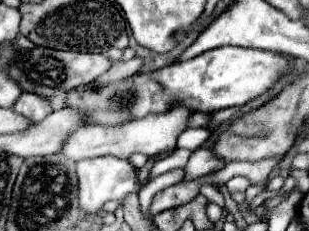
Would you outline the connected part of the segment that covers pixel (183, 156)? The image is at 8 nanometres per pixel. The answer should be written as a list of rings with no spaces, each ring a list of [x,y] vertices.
[[[176,149],[172,155],[156,161],[151,169],[148,181],[163,173],[166,173],[167,171],[171,171],[177,168],[184,168],[191,153],[192,152],[187,149]]]

